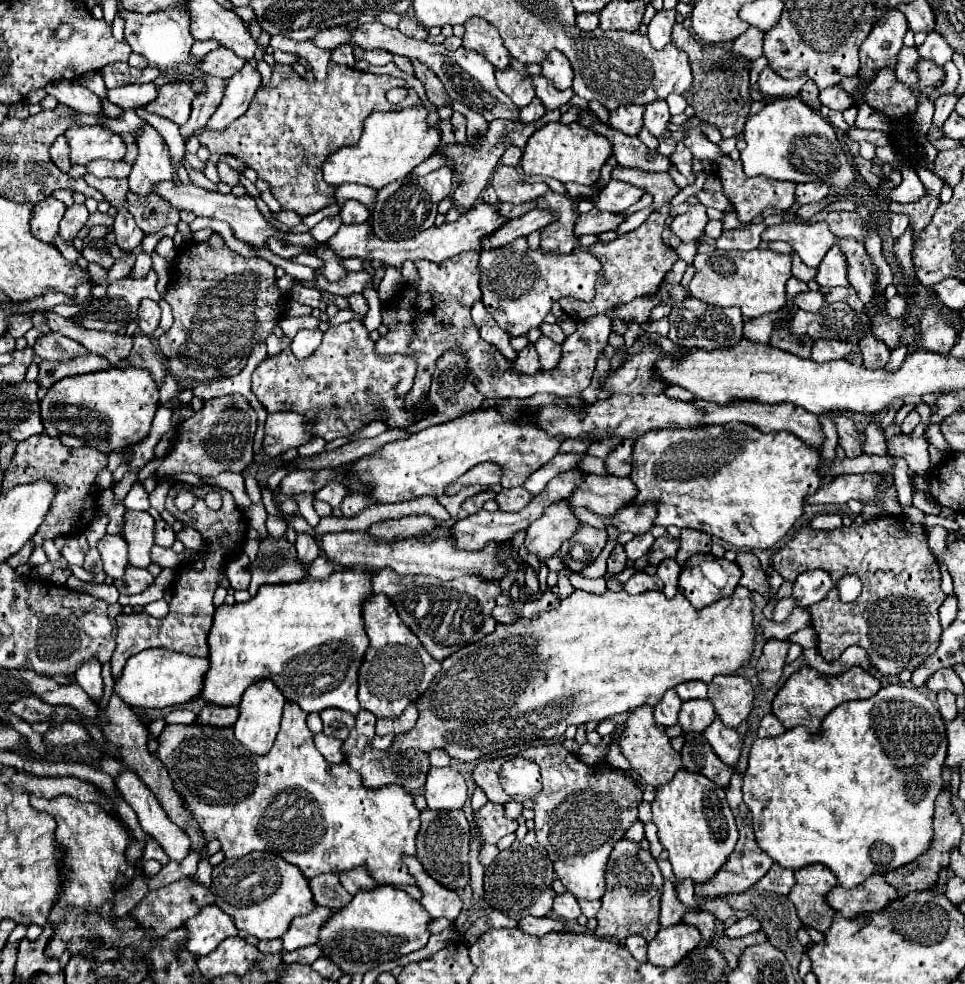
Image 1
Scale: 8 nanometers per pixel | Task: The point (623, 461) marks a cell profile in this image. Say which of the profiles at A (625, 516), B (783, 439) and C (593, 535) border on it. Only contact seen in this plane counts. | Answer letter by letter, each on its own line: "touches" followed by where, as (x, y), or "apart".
A: apart
B: touches (631, 458)
C: apart

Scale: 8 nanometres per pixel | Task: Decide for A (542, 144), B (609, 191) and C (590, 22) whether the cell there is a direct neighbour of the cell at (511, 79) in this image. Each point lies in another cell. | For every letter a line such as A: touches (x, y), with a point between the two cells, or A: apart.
A: apart
B: apart
C: apart

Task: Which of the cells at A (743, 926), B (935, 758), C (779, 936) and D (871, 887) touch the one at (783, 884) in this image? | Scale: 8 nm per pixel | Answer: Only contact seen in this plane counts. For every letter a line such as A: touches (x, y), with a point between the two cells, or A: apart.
A: apart
B: touches (783, 867)
C: touches (773, 891)
D: apart

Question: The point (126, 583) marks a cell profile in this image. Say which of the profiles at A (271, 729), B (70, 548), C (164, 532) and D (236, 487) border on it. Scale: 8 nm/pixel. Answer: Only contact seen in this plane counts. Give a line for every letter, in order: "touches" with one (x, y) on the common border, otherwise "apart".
A: apart
B: apart
C: apart
D: apart

